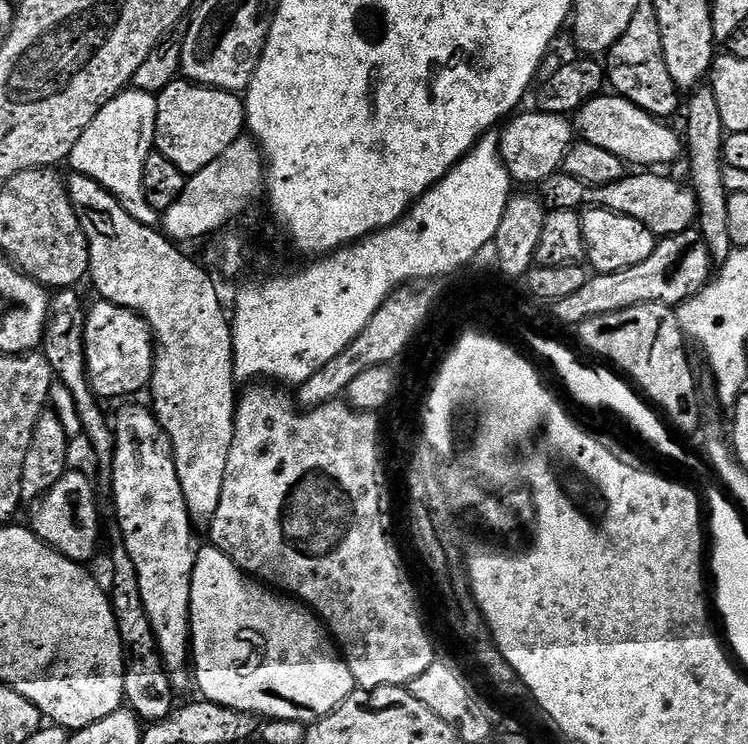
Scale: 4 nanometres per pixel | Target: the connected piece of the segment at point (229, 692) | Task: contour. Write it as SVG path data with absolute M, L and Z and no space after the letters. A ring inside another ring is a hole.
M201 547L196 554L188 611L192 620L190 652L194 657L199 695L234 710L255 712L269 721L289 720L307 726L342 706L357 691L357 686L320 617L307 604L257 582L222 550L207 547Z

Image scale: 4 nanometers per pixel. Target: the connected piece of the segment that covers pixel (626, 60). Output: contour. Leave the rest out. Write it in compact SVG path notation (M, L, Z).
M642 2L637 7L633 21L630 22L629 28L606 53L606 80L609 85L614 87L615 95L625 96L634 106L646 110L650 115L657 118L669 118L676 111L681 111L682 96L678 91L674 78L670 78L670 70L666 70L666 58L662 50L662 34L658 26L656 10L652 3Z

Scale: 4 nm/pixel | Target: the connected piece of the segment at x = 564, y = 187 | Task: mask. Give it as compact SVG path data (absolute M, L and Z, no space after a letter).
M640 170L637 176L626 174L618 182L592 187L578 178L557 174L542 185L542 196L553 209L580 210L585 206L605 208L645 224L658 238L677 236L689 231L697 223L698 205L696 194L687 183L679 184L668 176L659 176L656 170Z

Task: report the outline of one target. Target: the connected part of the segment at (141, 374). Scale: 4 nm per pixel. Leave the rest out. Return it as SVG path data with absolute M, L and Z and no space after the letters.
M100 300L87 309L85 322L85 362L88 367L88 380L93 391L101 401L116 400L119 396L132 398L135 392L140 392L152 383L152 368L156 365L156 346L152 327L143 320L137 312L131 312L108 300Z

